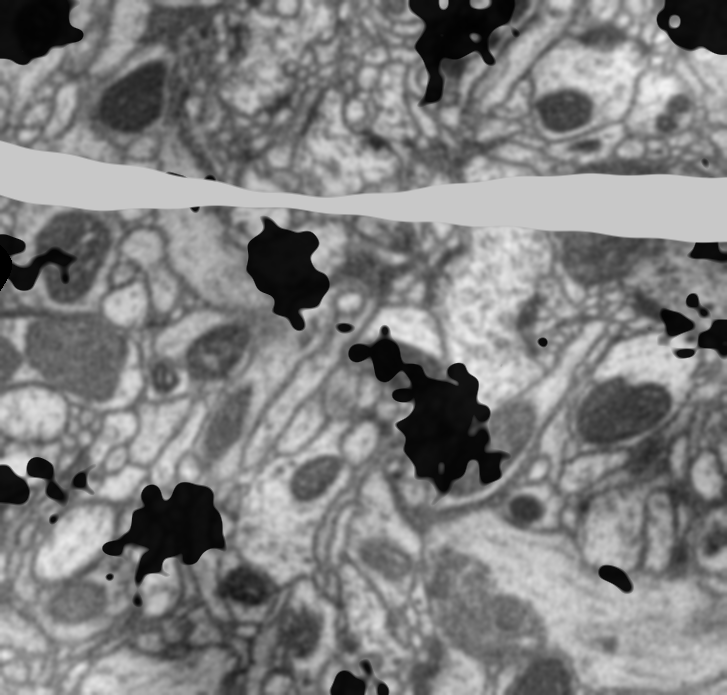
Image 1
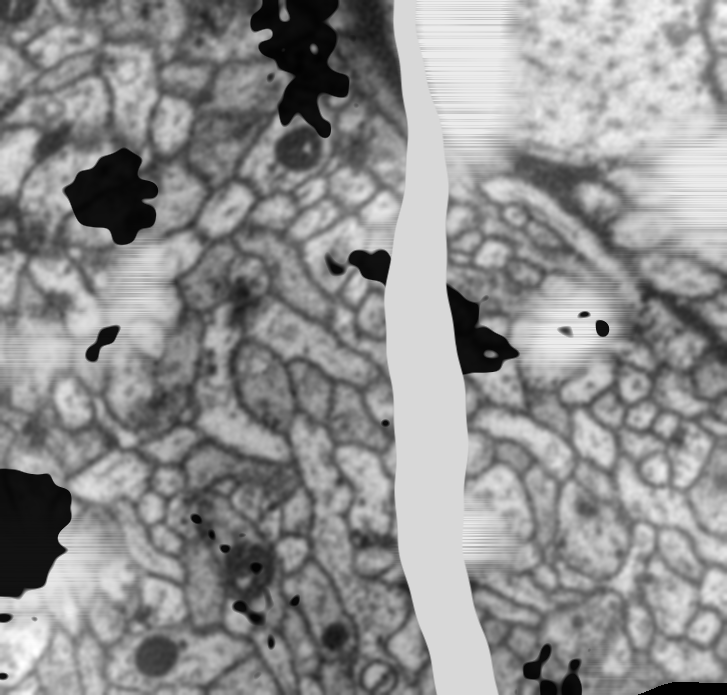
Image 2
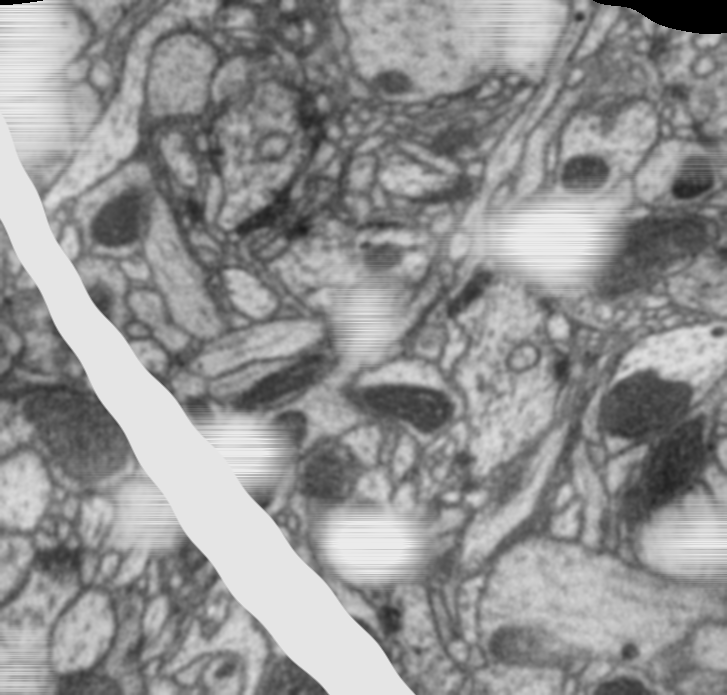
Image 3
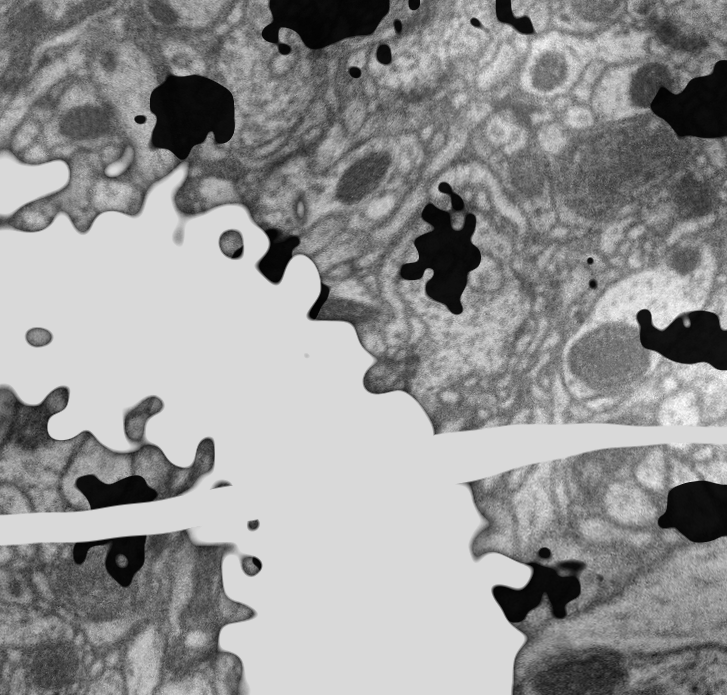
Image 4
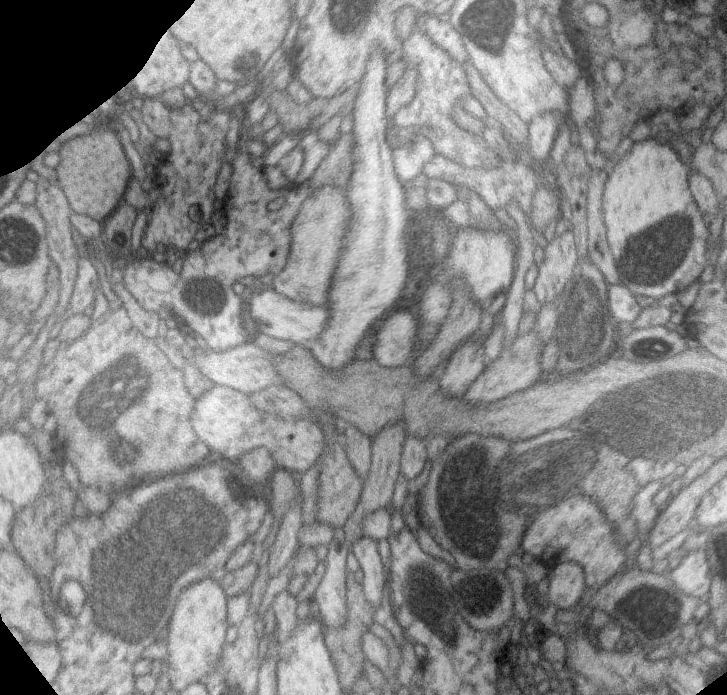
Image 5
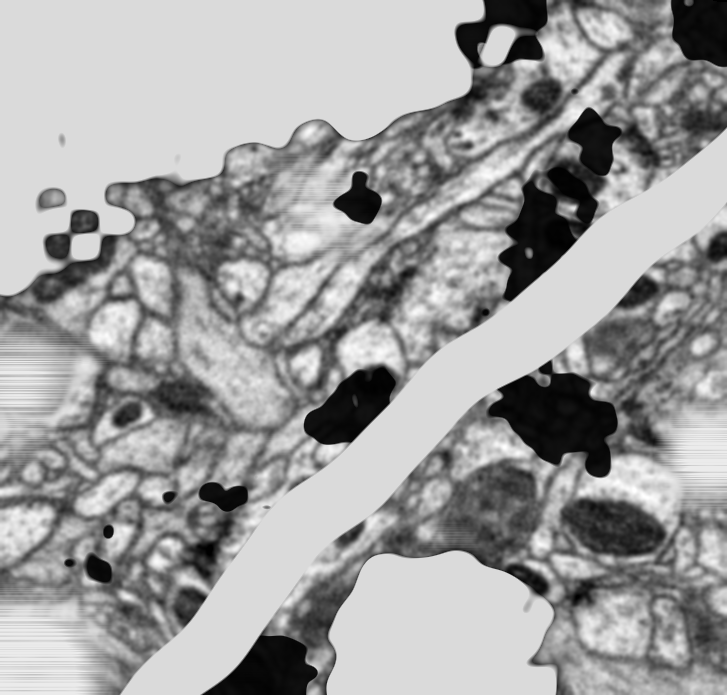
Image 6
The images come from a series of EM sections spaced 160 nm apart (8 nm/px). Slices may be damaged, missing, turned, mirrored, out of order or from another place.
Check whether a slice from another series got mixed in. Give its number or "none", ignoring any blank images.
2

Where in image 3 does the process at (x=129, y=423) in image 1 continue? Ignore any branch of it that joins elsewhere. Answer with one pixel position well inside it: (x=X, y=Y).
(x=94, y=517)

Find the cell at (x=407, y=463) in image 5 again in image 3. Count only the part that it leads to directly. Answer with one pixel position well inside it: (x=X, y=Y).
(x=361, y=444)

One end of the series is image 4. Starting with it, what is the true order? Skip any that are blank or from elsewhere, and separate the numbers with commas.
4, 3, 1, 6, 5

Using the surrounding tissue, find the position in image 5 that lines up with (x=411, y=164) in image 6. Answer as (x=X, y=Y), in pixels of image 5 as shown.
(x=306, y=133)

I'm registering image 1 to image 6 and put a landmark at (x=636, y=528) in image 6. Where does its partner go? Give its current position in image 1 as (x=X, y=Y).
(x=644, y=405)

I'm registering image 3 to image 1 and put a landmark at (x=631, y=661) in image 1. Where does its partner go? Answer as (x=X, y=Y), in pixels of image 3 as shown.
(x=712, y=675)

